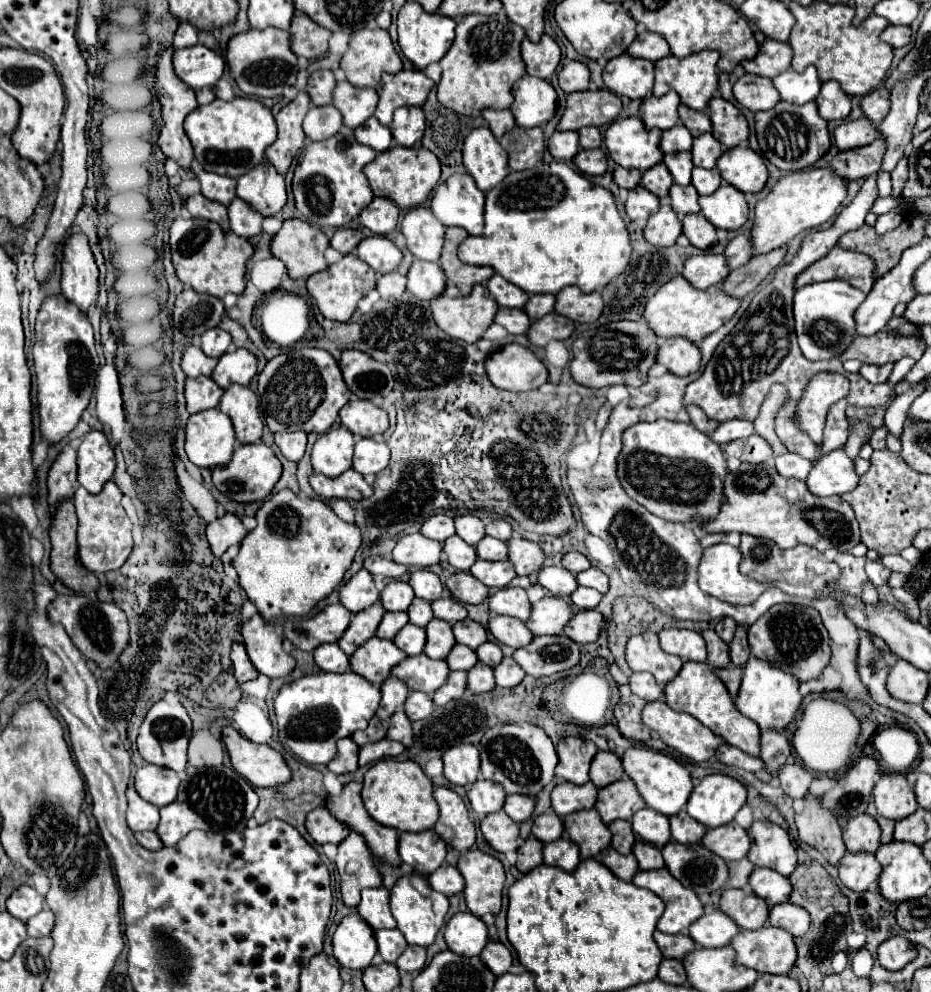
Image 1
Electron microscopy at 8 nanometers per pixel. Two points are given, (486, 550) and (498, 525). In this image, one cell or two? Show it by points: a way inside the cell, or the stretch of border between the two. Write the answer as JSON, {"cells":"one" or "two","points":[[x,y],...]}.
{"cells":"two","points":[[486,535],[496,538],[497,540],[502,540],[503,542],[507,543]]}

